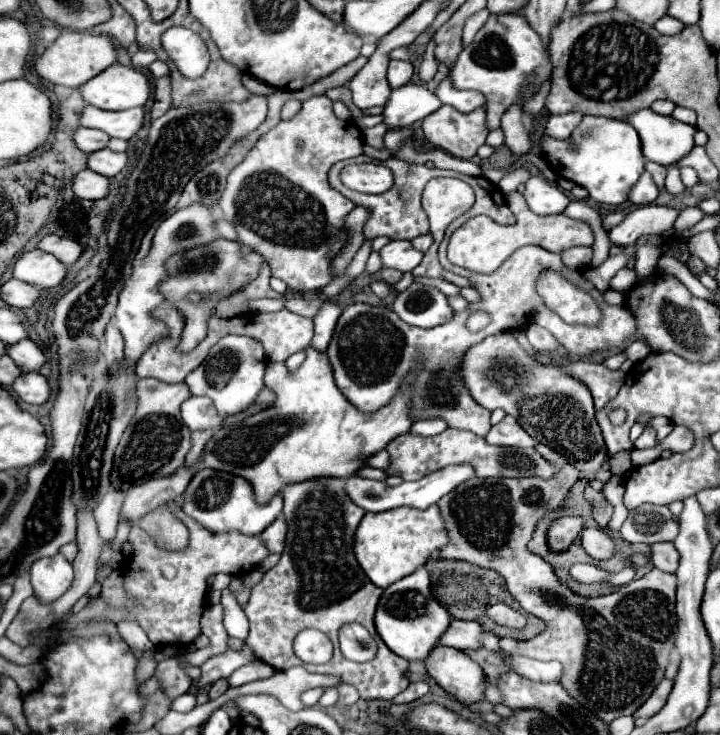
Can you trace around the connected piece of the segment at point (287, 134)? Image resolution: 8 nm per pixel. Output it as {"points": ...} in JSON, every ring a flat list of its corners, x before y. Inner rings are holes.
{"points":[[320,95,306,99,292,119,280,121,274,129,262,135,248,157,228,175,226,191,218,203,224,219,234,223,244,245,266,255,272,277,282,279,292,291,318,291,332,281,330,259,342,249,342,243,346,243,346,235,342,235,342,219,354,203,328,183,328,171,334,163,358,155,362,155,360,129,354,123,340,121,332,111,332,101]]}

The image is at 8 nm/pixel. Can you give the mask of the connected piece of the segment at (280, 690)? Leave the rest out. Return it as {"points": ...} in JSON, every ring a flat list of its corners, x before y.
{"points":[[292,667,286,671,276,671,268,679,252,681,248,685,238,687,238,689,228,689,222,695,222,699,224,699,224,703,228,703,228,701,232,701,234,695,242,695,242,693,270,693,286,709,300,711,302,709,302,701,300,701,302,691,312,689,312,687,334,687,334,683,340,683,340,679,330,677,330,675,310,673,304,667]]}

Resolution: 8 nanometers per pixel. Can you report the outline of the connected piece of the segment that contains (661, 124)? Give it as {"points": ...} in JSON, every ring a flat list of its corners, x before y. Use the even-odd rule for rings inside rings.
{"points":[[650,107,638,109,638,111,630,113,630,115,626,117,626,121,638,131,640,141,642,141,642,153,644,153,644,157,646,157,648,161,656,161,656,163,660,163,660,165,670,167,668,177,666,177,666,189,668,189,668,193,672,193,672,195,684,193,686,187,682,185,678,167,674,167,674,163,680,161,686,153,690,153,690,149,694,147,694,133,696,133,698,129,692,127,692,125,686,125,686,123,682,123,682,121,676,121,674,117,658,115,658,113,654,113]]}

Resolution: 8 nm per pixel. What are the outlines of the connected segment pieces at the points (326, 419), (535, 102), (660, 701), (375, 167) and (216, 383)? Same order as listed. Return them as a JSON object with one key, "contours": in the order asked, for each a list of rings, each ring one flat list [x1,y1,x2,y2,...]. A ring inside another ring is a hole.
{"contours":[[[306,347,306,359,296,373,286,373,284,377,266,377,266,385,278,393,278,399,272,407,256,415,250,415,236,425,222,427,210,437,202,455,204,467,216,471,230,471,234,475,242,475,244,479,250,479,250,483,254,483,254,493,258,503,268,503,270,497,282,491,282,487,296,481,300,483,314,477,350,477,366,465,368,457,386,449,386,445,392,439,408,433,408,429,412,427,412,419,408,415,410,395,406,395,410,381,412,375,404,379,398,399,392,399,390,405,386,405,382,411,376,411,374,415,366,415,362,411,358,413,358,409,350,405,344,395,340,395,338,387,334,387,334,375,330,371,328,357,318,351,308,351],[294,375,300,375,300,393,292,393,294,385,290,385,290,377]],[[548,80,541,87,537,95,525,104,524,111,532,115,540,113,545,107,545,101,550,91,550,87,551,81]],[[662,679,662,683,656,687,656,691,650,695,650,699,642,705,642,709,638,713,634,713,634,717,638,719,638,717,652,717,652,715,656,715,664,707,672,687,674,687,674,679]],[[382,163,348,165,340,177,346,187,360,193,384,193,394,183,392,171,386,169]],[[226,335,212,349,208,359,186,377,192,395,210,397,222,415,234,415,252,405,260,389,264,387,266,353,256,339,242,335]]]}

